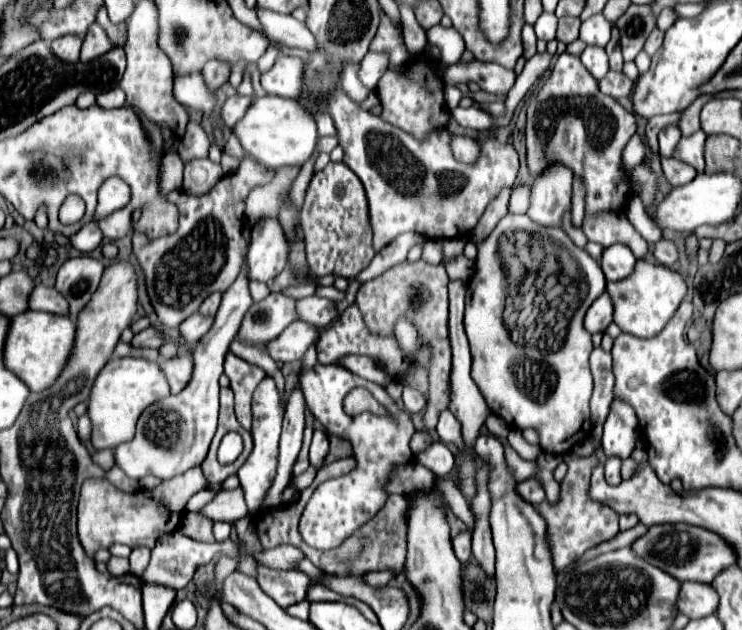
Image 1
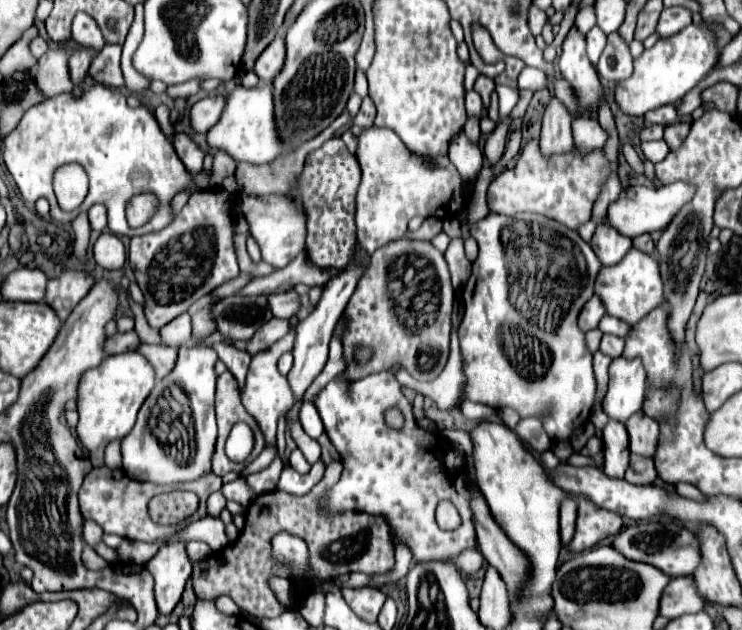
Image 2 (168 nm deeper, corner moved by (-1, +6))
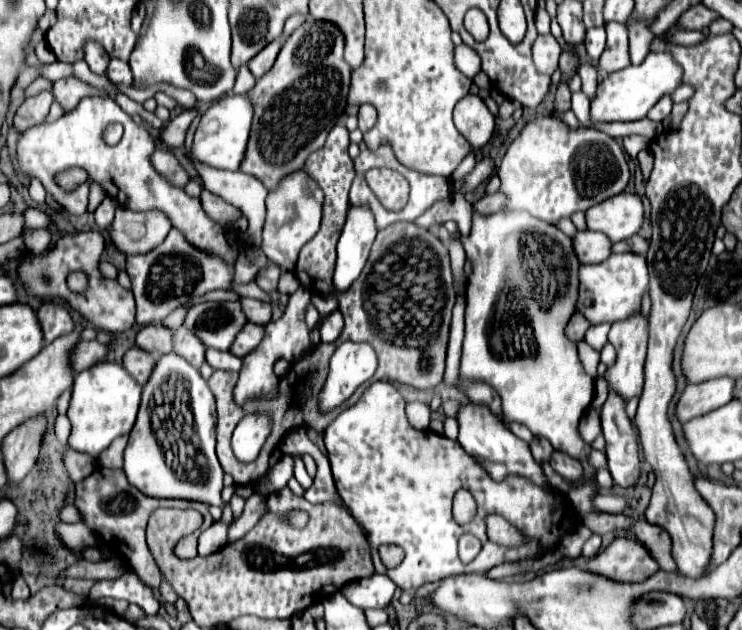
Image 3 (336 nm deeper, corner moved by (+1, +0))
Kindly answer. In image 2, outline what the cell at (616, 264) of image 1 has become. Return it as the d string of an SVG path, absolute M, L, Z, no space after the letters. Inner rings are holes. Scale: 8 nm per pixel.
M598 226L590 246L592 246L592 250L596 250L596 256L600 258L602 266L614 266L632 248L632 238L622 236L612 226Z

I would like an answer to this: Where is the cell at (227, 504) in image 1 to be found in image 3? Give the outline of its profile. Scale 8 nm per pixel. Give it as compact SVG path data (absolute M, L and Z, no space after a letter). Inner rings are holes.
M282 456L270 472L270 480L266 484L260 484L260 494L270 494L278 488L284 488L292 476L294 476L294 458Z

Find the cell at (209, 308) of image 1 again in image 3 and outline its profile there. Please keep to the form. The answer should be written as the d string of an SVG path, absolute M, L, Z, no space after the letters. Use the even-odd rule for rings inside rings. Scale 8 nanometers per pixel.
M180 326L178 330L174 330L172 340L174 340L174 348L172 348L174 354L188 360L194 368L200 368L204 364L206 348L200 344L200 340L194 336L194 332L186 332L186 328Z

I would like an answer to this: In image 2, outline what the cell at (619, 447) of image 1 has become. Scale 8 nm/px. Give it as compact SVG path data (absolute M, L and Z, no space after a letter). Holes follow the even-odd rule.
M622 356L610 364L610 386L602 402L610 420L626 424L632 414L642 410L644 404L644 368L636 360Z

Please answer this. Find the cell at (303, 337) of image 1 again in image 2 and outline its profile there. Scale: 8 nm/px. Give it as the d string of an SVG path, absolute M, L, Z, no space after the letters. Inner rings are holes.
M272 318L272 322L266 322L266 326L262 326L256 332L256 338L252 338L248 342L248 352L250 354L258 354L258 352L268 350L274 342L284 338L290 330L292 330L292 322L290 320L286 320L286 318Z

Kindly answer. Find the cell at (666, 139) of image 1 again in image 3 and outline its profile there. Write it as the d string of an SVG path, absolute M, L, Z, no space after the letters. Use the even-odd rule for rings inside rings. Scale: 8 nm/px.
M662 96L662 98L654 104L654 108L648 112L648 118L650 118L650 120L664 120L664 118L670 116L670 110L672 110L672 100L670 100L670 96Z

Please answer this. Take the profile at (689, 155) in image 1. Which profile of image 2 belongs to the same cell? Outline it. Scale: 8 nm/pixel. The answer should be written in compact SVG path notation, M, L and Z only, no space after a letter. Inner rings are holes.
M676 122L676 124L668 126L664 130L664 140L670 146L670 150L678 150L682 146L682 142L686 140L688 132L690 132L690 124L686 124L686 122Z

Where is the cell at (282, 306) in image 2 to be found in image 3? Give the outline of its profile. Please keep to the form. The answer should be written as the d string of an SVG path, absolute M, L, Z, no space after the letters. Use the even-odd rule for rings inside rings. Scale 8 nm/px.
M240 296L240 306L242 306L242 312L246 312L248 322L254 322L254 324L262 326L262 324L272 320L272 308L270 308L268 302Z

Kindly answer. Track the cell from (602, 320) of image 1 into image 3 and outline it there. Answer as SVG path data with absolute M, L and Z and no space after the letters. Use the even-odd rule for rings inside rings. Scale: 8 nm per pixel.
M576 312L576 314L572 314L572 318L570 318L568 326L566 326L566 336L568 336L570 340L574 340L574 342L580 342L580 340L584 338L588 326L590 326L590 322L588 322L582 314Z

